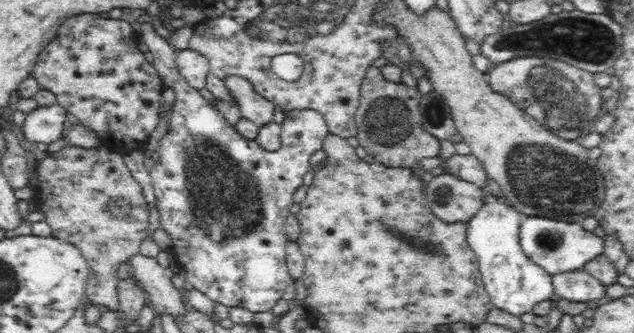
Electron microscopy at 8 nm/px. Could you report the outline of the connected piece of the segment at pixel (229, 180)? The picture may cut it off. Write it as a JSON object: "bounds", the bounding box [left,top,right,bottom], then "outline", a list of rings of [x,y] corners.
{"bounds":[138,19,329,312],"outline":[[[139,19],[138,25],[140,25],[140,33],[144,43],[147,45],[148,50],[153,55],[153,62],[151,63],[158,69],[158,73],[162,77],[163,83],[166,88],[173,88],[175,90],[175,102],[172,106],[173,110],[169,118],[169,130],[164,138],[160,140],[160,146],[158,146],[157,152],[160,158],[153,168],[149,171],[150,177],[152,178],[153,189],[157,199],[158,214],[160,215],[160,226],[172,238],[172,251],[171,256],[173,259],[181,264],[182,276],[186,281],[186,285],[194,287],[202,291],[206,296],[216,303],[224,304],[229,307],[246,307],[252,312],[266,312],[270,311],[276,302],[282,298],[286,287],[293,283],[292,276],[289,274],[288,263],[286,262],[286,246],[289,242],[288,237],[284,231],[284,220],[289,216],[289,206],[293,203],[293,195],[298,190],[299,186],[302,186],[304,175],[312,168],[310,165],[310,158],[321,150],[322,144],[329,134],[326,119],[320,111],[312,109],[312,107],[306,107],[305,109],[292,109],[285,111],[285,120],[281,125],[281,148],[276,152],[269,152],[263,150],[255,141],[248,141],[242,138],[233,125],[225,120],[223,114],[217,112],[217,108],[212,102],[207,101],[200,95],[200,93],[192,88],[186,79],[180,74],[178,67],[175,63],[174,50],[170,48],[170,43],[163,37],[160,37],[156,33],[154,27],[152,27],[152,21],[148,19]]]}

